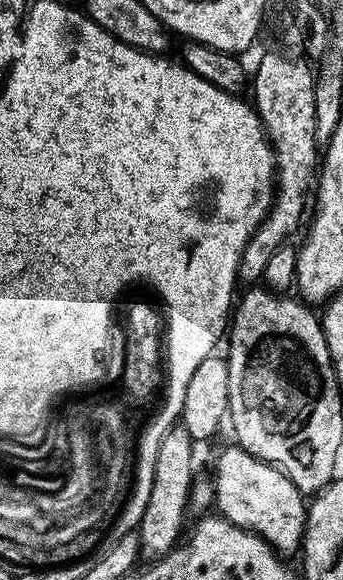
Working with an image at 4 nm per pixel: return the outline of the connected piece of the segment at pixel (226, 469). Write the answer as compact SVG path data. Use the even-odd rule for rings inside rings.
M231 446L219 454L212 479L214 504L225 520L231 520L241 528L248 528L267 540L271 548L283 558L290 558L293 552L295 555L301 549L308 504L304 493L289 480L282 469L259 460L242 448Z

